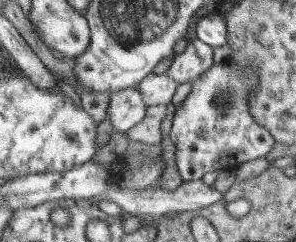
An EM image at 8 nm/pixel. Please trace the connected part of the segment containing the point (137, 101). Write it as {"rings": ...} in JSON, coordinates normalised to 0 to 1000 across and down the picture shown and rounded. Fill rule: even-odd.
{"rings":[[[463,360],[429,364],[372,393],[361,463],[392,541],[432,550],[490,492],[500,434]]]}

